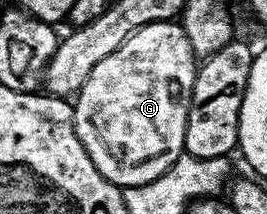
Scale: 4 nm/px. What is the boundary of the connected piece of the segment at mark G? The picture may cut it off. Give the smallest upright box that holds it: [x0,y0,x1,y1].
[73,20,196,188]

